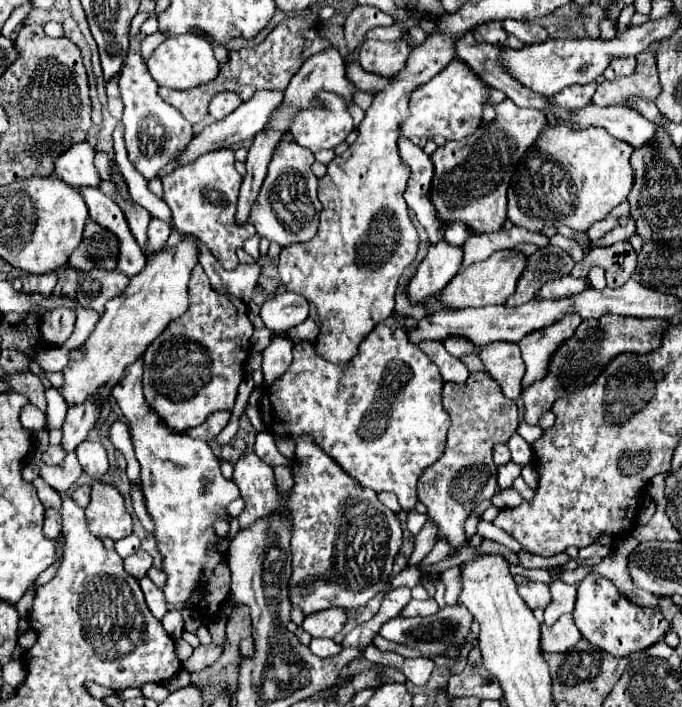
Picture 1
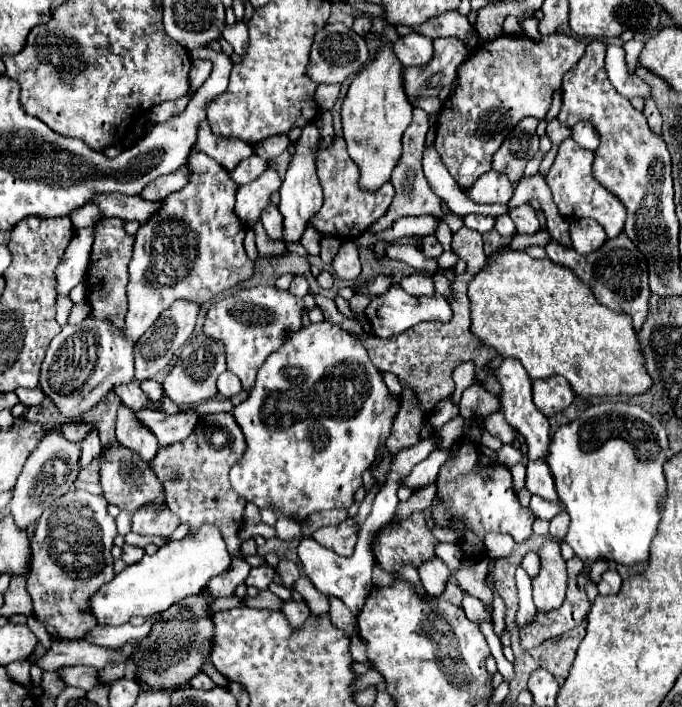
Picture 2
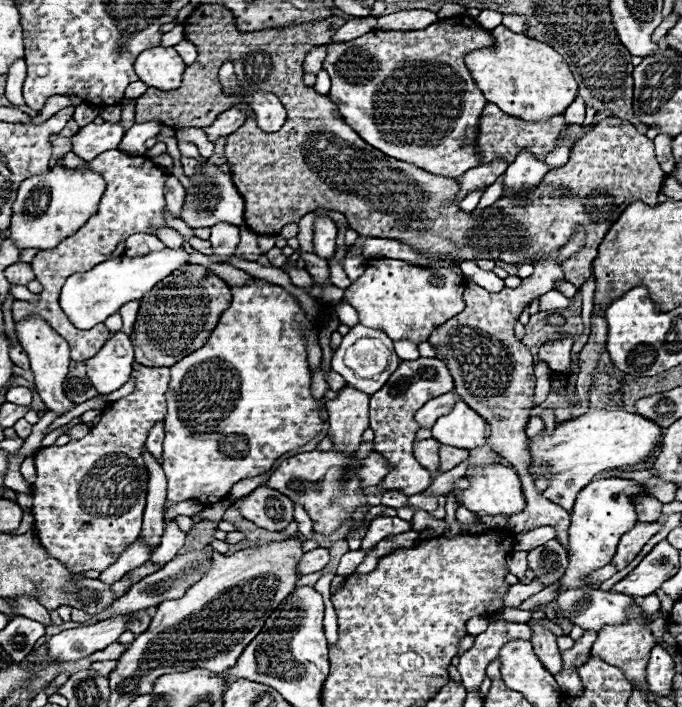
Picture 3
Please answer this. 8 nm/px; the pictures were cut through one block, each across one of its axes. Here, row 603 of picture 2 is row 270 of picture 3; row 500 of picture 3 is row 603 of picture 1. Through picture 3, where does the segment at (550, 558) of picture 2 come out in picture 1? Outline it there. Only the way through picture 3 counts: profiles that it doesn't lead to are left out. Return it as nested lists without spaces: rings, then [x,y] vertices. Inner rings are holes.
[[[526,582],[518,586],[518,594],[522,596],[522,600],[528,604],[528,608],[546,608],[552,598],[550,598],[550,590],[546,584],[542,582]]]

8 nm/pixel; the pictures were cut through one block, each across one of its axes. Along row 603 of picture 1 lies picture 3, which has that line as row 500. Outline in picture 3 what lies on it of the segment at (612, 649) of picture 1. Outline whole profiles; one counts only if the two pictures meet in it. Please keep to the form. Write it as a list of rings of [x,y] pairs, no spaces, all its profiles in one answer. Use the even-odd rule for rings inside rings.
[[[602,478],[592,480],[586,488],[580,490],[576,504],[572,508],[572,524],[570,524],[570,550],[568,550],[568,568],[564,576],[558,580],[558,594],[568,588],[584,588],[588,586],[588,576],[594,570],[604,568],[612,562],[616,552],[616,544],[628,528],[634,528],[638,522],[636,510],[632,504],[632,494],[642,494],[644,488],[634,480],[624,478]]]

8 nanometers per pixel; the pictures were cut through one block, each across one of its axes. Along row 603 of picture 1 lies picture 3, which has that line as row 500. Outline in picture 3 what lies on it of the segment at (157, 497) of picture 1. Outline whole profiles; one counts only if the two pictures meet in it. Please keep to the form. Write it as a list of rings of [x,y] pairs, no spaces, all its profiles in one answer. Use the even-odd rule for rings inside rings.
[[[250,280],[246,286],[242,288],[232,288],[232,304],[230,308],[220,316],[220,322],[216,324],[216,328],[212,330],[208,342],[198,348],[196,352],[192,352],[190,356],[186,356],[184,360],[176,362],[174,366],[170,366],[170,386],[166,392],[166,400],[168,400],[168,414],[164,418],[164,428],[166,428],[166,436],[164,436],[164,454],[162,454],[162,468],[164,474],[168,478],[168,502],[170,504],[178,504],[184,500],[200,500],[202,504],[216,504],[222,498],[228,496],[228,492],[232,490],[232,486],[244,478],[250,476],[258,476],[266,470],[272,468],[272,464],[286,454],[288,450],[296,450],[300,446],[304,446],[306,442],[310,442],[320,430],[322,430],[322,420],[318,414],[318,408],[324,406],[320,400],[314,400],[310,396],[310,368],[306,362],[306,342],[300,334],[302,326],[312,326],[314,324],[306,318],[304,310],[300,308],[300,302],[288,294],[284,288],[268,284],[264,280]]]

